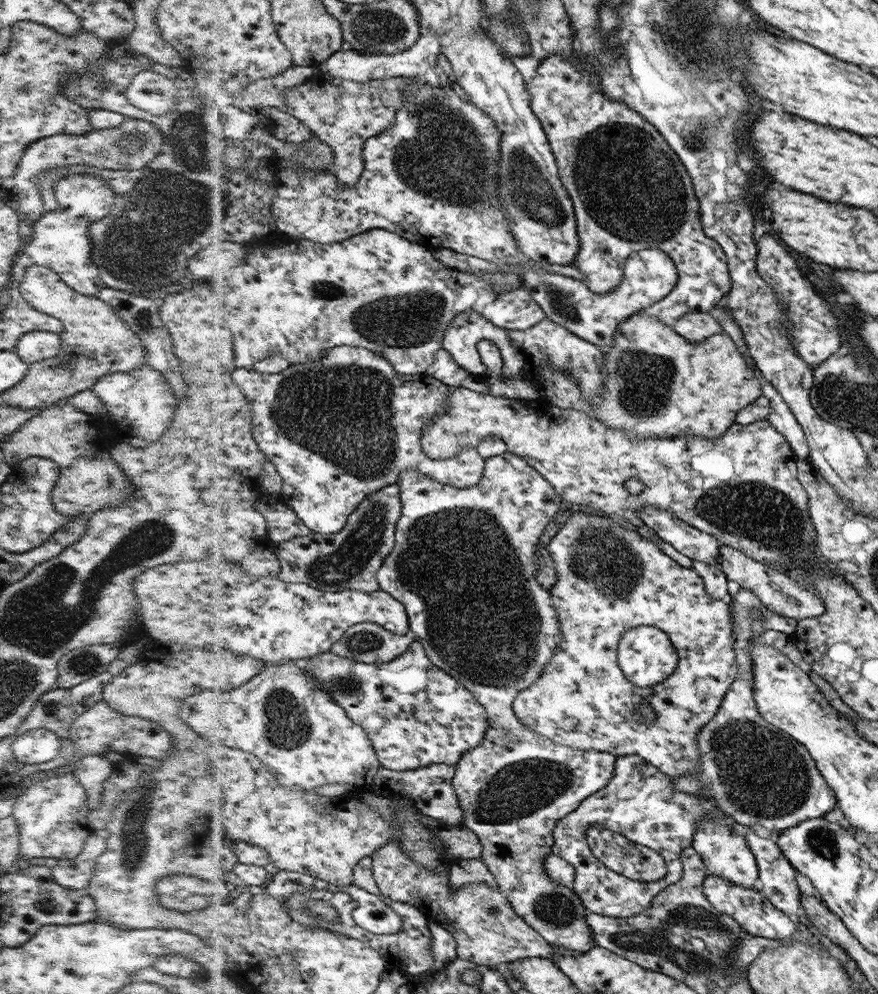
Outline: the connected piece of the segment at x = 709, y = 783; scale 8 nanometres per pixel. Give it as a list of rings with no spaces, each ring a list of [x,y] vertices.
[[[736,679],[731,688],[727,690],[722,705],[719,706],[715,718],[705,725],[698,736],[701,757],[701,770],[693,776],[672,776],[673,783],[679,791],[696,795],[719,806],[736,824],[747,829],[750,825],[760,824],[767,828],[772,836],[776,836],[779,830],[790,829],[799,822],[824,817],[830,812],[838,799],[835,791],[825,778],[823,773],[814,766],[811,753],[803,743],[793,739],[785,731],[769,724],[759,713],[759,707],[755,706],[754,687],[748,681]]]

